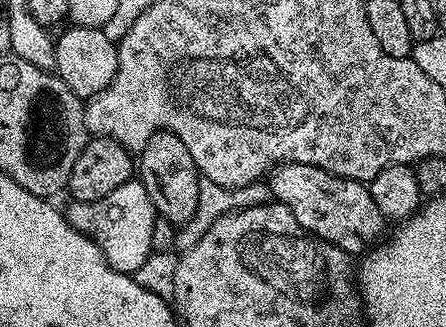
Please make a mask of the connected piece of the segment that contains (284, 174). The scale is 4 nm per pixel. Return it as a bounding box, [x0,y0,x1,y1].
[269,163,385,256]

